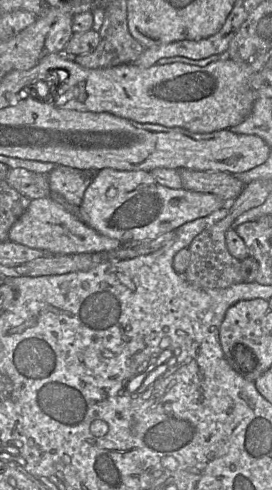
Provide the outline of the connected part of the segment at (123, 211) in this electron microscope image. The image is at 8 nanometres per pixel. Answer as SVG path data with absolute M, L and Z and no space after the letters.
M104 168L95 173L85 191L78 216L98 233L129 243L154 239L221 208L230 210L231 202L211 193L163 186L148 171Z

